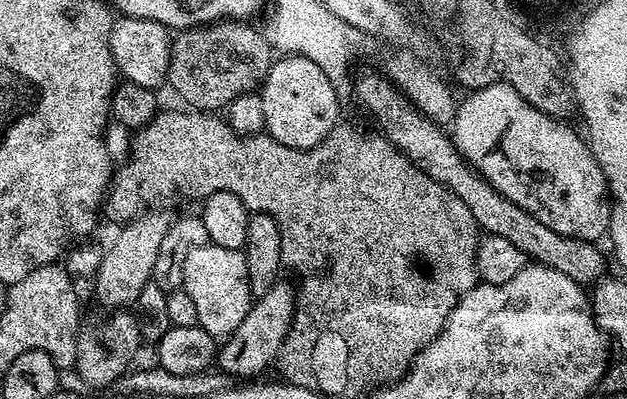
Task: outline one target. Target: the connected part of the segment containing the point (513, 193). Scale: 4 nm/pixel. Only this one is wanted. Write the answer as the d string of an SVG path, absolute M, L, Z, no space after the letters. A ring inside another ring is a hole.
M498 82L480 90L472 90L463 103L458 103L449 126L451 141L459 149L459 156L480 174L494 190L513 204L521 207L557 233L567 237L595 242L611 229L611 196L607 181L578 129L567 126L566 121L550 118L545 112L533 108L511 86Z

